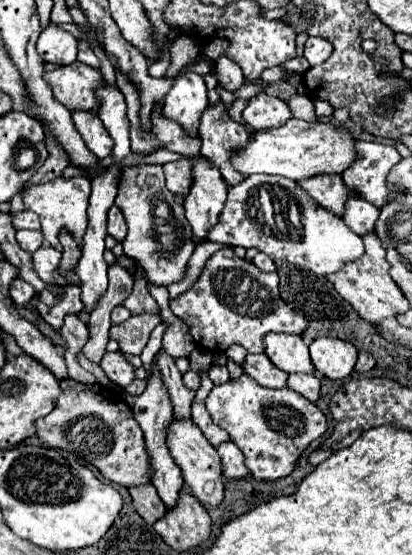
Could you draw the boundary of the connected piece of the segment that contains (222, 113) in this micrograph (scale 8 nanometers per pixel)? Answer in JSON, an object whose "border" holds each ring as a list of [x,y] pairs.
{"border":[[[222,102],[208,106],[208,110],[202,114],[200,140],[200,156],[220,170],[226,186],[240,184],[246,178],[230,164],[230,156],[250,142],[250,134],[244,130],[244,126],[228,118],[228,108]]]}

